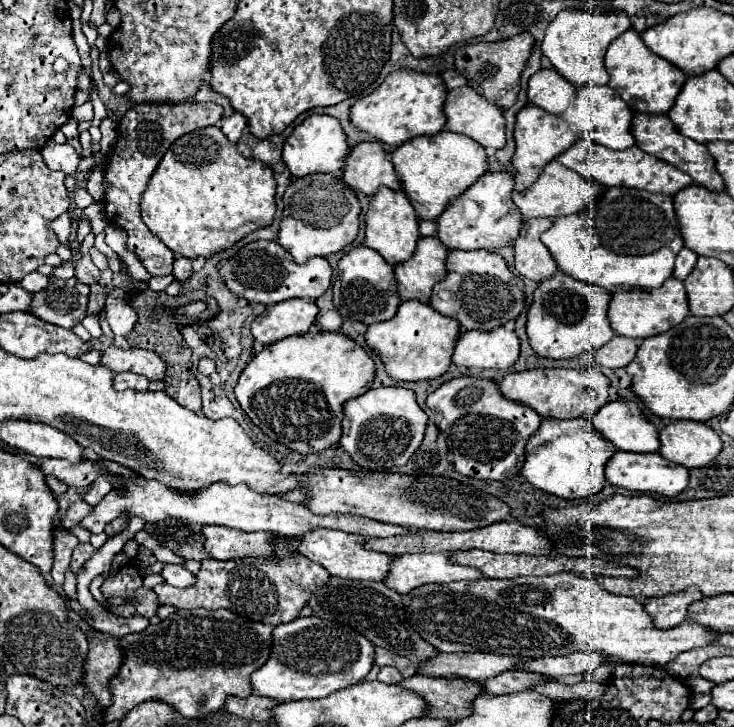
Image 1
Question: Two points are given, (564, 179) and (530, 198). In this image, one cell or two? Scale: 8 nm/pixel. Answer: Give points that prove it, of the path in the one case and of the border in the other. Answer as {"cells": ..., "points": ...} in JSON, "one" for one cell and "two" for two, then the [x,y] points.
{"cells":"one","points":[[567,186]]}

